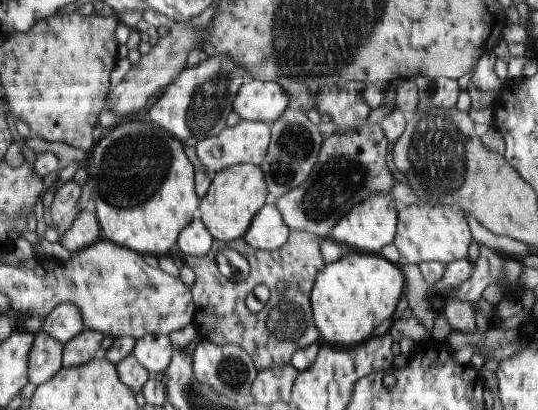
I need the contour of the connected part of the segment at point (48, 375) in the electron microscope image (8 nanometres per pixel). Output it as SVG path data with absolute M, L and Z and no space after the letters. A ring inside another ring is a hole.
M39 332L30 349L29 383L36 386L50 381L62 367L64 344L47 332Z

